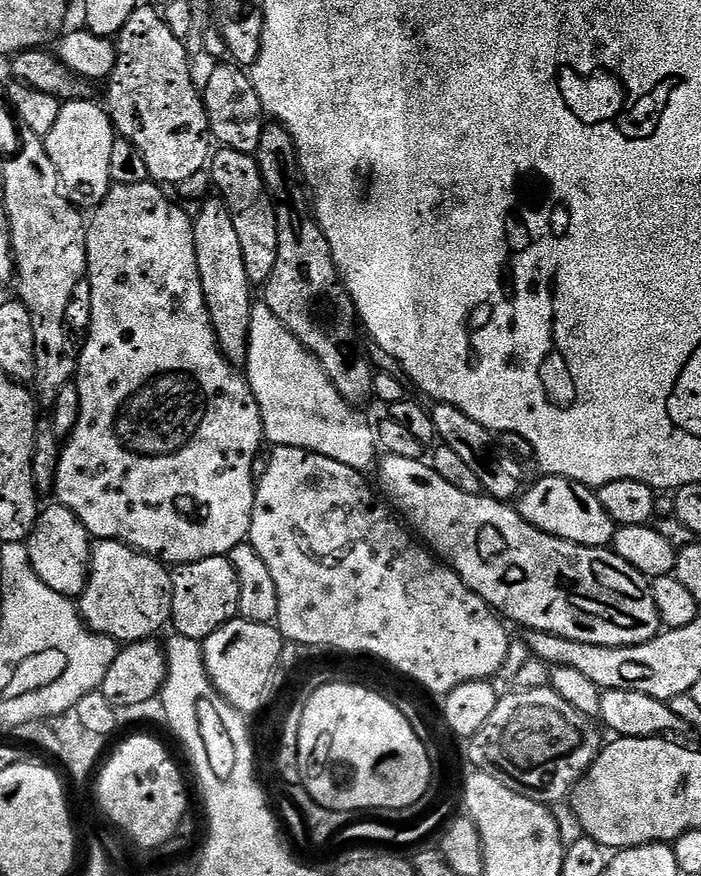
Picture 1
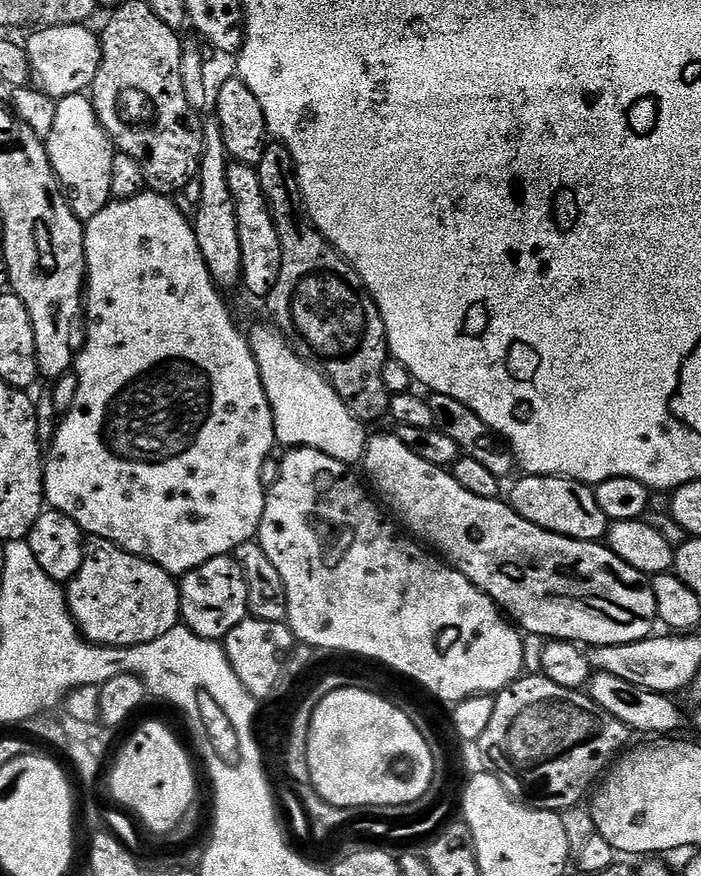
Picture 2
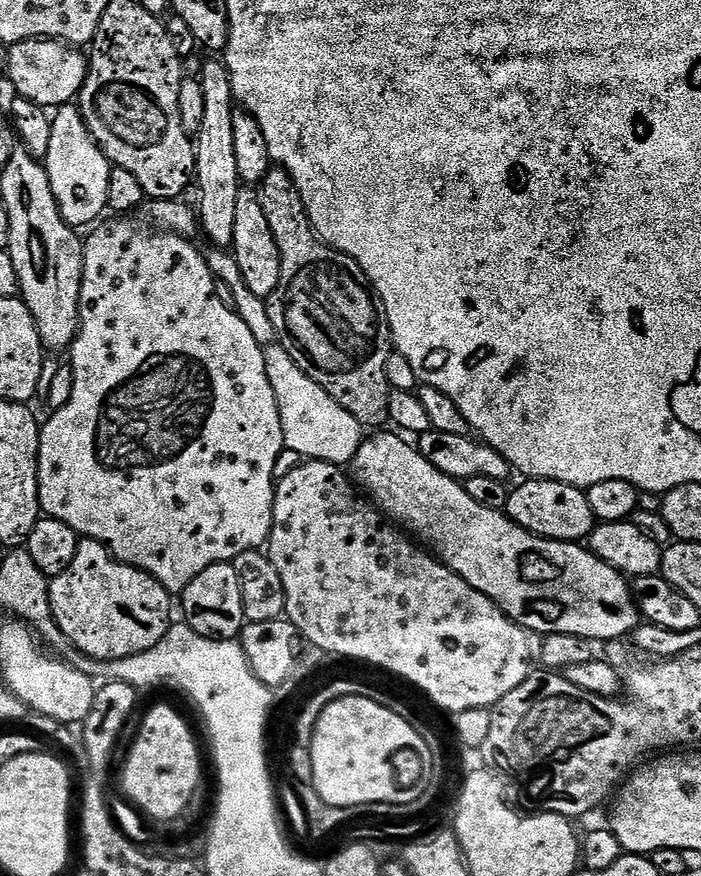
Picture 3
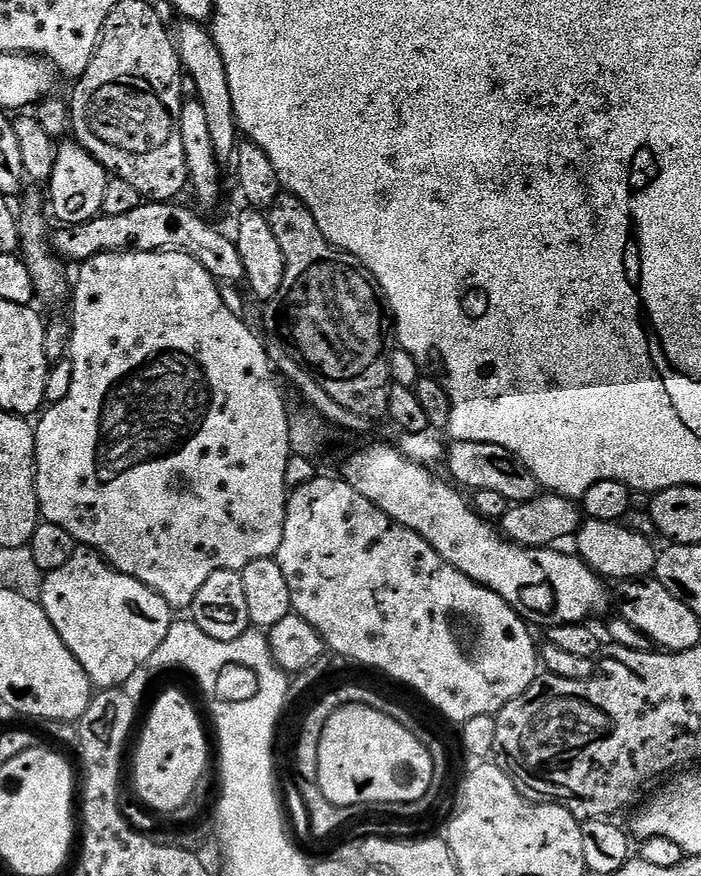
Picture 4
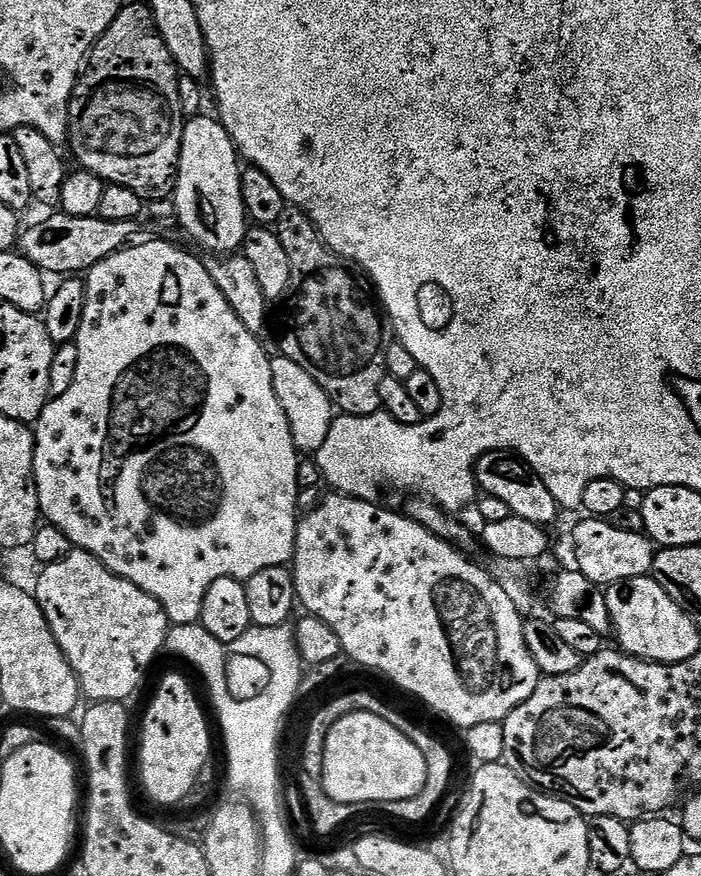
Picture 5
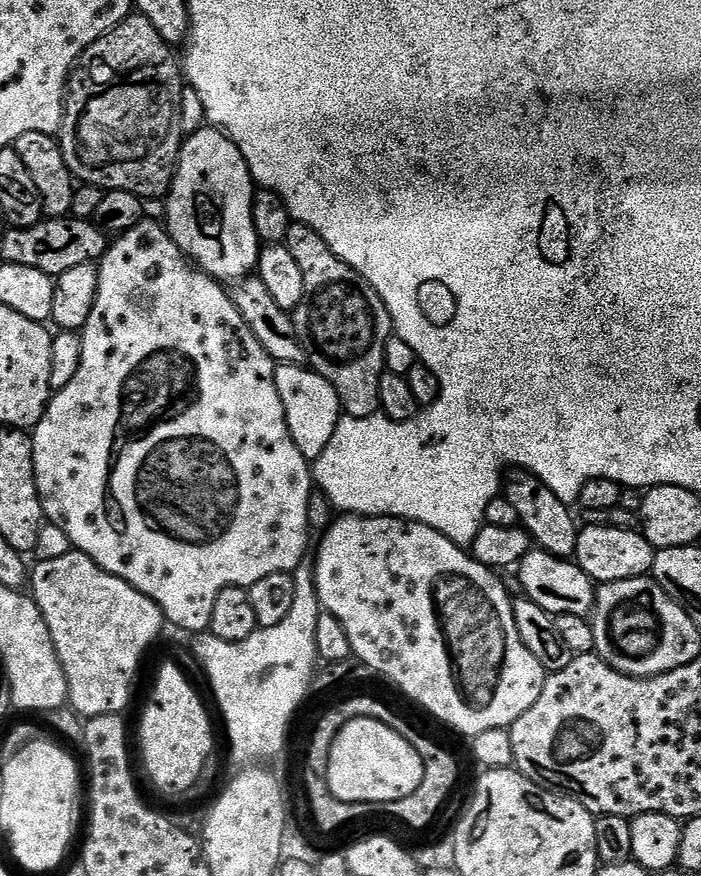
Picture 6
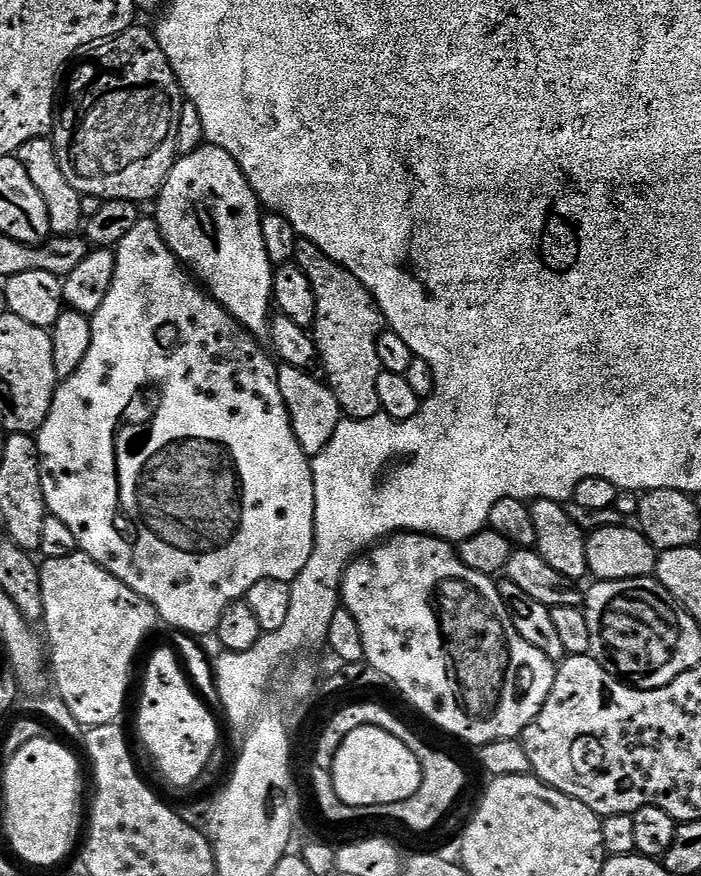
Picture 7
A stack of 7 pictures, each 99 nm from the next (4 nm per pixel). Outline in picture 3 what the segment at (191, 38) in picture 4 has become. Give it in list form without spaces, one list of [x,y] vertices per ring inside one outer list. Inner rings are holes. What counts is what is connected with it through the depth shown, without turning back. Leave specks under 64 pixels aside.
[[[208,58],[204,69],[198,73],[205,94],[204,116],[200,127],[195,129],[194,143],[196,146],[195,187],[200,187],[200,204],[198,203],[198,219],[203,235],[208,235],[212,244],[224,250],[231,249],[234,238],[234,213],[242,181],[238,174],[238,161],[234,159],[234,114],[238,105],[232,94],[232,83],[228,67],[223,59]]]

